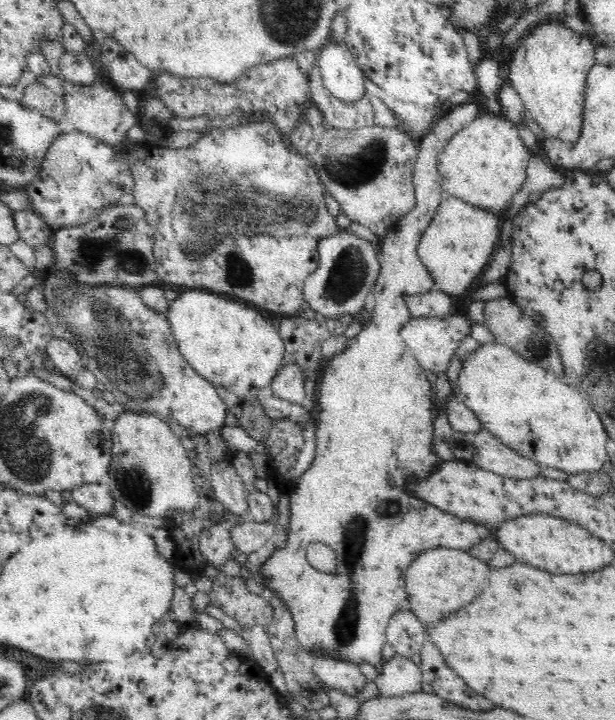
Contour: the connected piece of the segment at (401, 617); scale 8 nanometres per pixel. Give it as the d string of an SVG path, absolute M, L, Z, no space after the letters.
M403 607L397 614L391 617L386 628L387 648L390 652L395 652L400 656L415 659L428 639L424 634L424 628L420 620L410 611L410 608Z

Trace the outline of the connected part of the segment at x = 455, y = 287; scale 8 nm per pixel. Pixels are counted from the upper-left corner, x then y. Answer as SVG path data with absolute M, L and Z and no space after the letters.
M444 198L430 228L422 232L418 256L434 279L435 289L454 298L463 298L480 280L500 238L500 220L492 212L466 204L460 198Z

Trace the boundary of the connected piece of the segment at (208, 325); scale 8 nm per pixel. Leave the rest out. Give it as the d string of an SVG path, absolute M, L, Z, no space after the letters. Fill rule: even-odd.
M200 290L173 294L168 305L170 308L165 315L172 327L174 341L178 343L178 351L198 375L231 400L244 399L259 390L268 391L285 356L284 341L272 314ZM266 314L270 318L266 318ZM184 326L188 330L184 330Z

